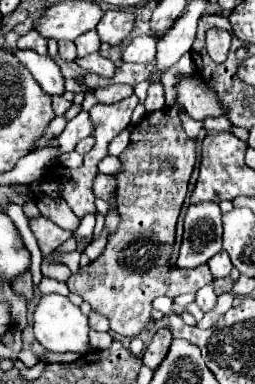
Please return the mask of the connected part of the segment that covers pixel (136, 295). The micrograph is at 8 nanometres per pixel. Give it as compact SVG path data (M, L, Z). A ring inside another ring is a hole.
M178 106L162 108L146 118L142 118L140 124L134 126L130 134L130 144L126 150L120 154L120 160L124 164L122 172L118 174L118 210L122 216L122 222L108 238L104 254L90 262L86 268L82 268L78 274L72 274L66 282L66 286L82 296L84 302L92 306L94 312L106 316L110 320L110 326L114 332L124 334L124 336L136 336L150 324L150 302L156 296L168 296L176 298L180 294L196 292L202 286L212 282L210 268L194 268L194 270L180 270L180 268L170 268L168 258L172 252L174 244L174 232L176 232L176 220L182 208L182 202L186 198L186 188L190 174L194 170L196 162L196 146L194 140L190 140L182 128L182 122L178 116Z

